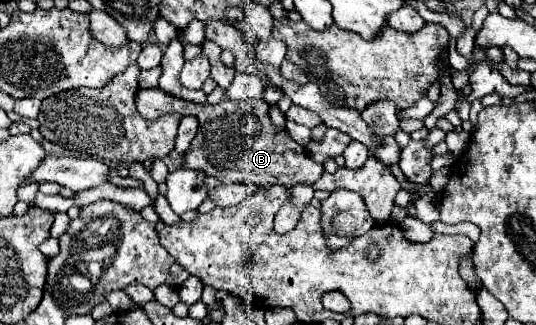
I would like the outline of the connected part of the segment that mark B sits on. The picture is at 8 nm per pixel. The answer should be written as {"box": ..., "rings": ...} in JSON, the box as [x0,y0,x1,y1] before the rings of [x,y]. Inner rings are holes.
{"box":[137,88,323,186],"rings":[[[161,88],[153,90],[139,90],[137,110],[143,118],[155,121],[163,114],[193,114],[199,120],[197,136],[193,138],[191,146],[185,152],[185,168],[201,170],[207,176],[217,176],[223,184],[231,182],[251,182],[251,184],[283,184],[283,186],[297,186],[297,184],[313,184],[321,172],[323,164],[317,164],[307,156],[307,150],[297,144],[285,128],[275,128],[269,122],[269,104],[265,100],[223,100],[215,106],[211,104],[193,104],[161,92]]]}

